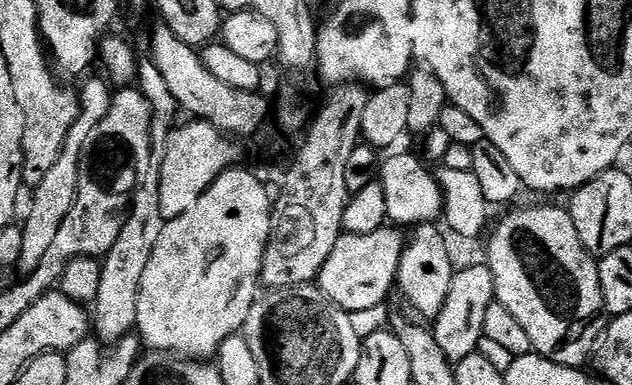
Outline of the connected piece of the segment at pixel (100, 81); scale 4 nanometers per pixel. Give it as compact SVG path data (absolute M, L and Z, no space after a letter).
M89 76L84 86L79 86L78 96L80 99L80 110L78 119L74 119L74 127L70 127L70 135L66 135L66 143L54 162L54 167L50 167L46 179L38 183L32 190L32 206L28 209L28 218L22 221L22 259L18 269L21 274L27 275L38 267L49 250L50 243L57 236L58 229L62 226L62 221L74 207L75 195L79 185L79 165L85 156L84 148L92 141L92 132L102 119L106 119L106 111L110 111L113 90L109 82L103 76Z

